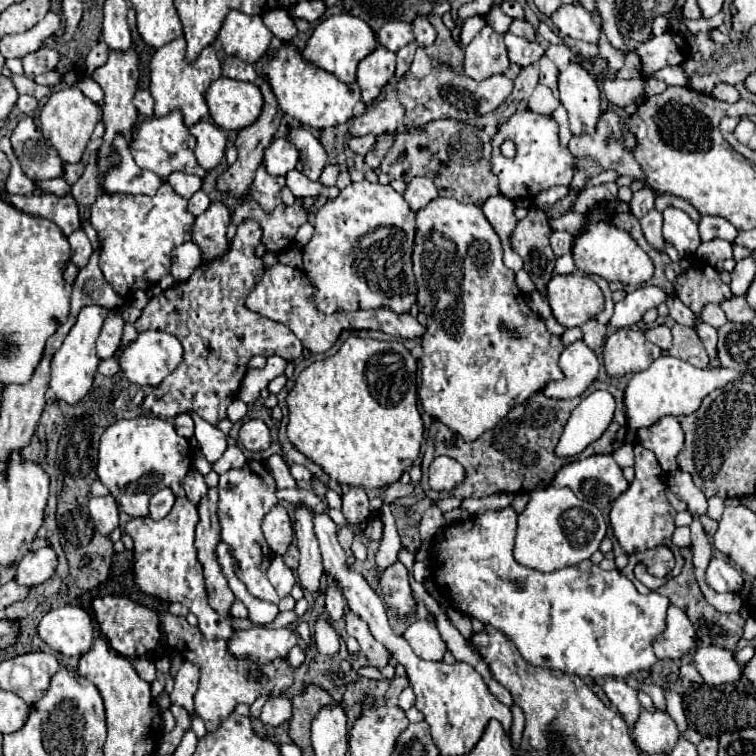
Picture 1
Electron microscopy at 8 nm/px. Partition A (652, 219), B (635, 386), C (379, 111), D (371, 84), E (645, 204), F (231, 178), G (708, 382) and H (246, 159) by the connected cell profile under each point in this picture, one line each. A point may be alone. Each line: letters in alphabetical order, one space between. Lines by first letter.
A
B G
C
D
E
F H

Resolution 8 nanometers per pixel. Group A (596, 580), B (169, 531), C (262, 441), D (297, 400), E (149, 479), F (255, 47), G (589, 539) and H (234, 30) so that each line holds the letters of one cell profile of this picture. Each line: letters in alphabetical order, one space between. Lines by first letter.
A
B
C
D
E
F H
G

